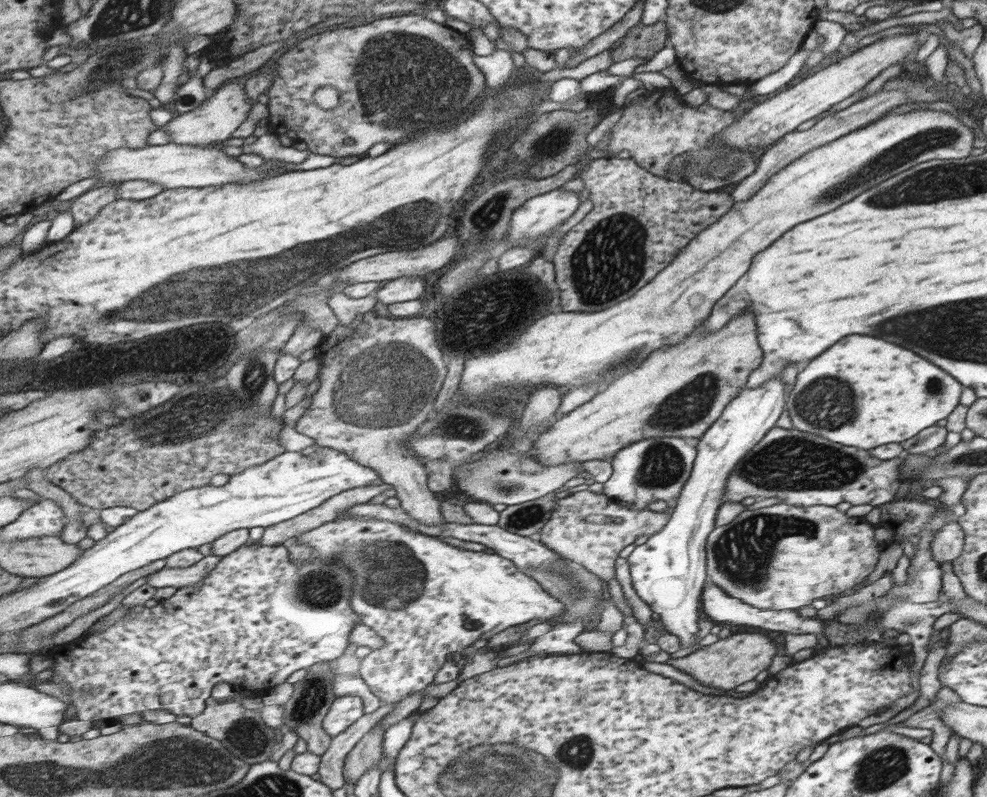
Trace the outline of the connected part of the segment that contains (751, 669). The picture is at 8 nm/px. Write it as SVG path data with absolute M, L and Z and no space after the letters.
M733 630L732 635L726 639L719 639L708 646L701 647L687 656L674 658L668 664L682 670L682 673L690 675L695 681L706 688L720 688L720 690L732 690L744 682L753 680L758 674L766 670L773 662L778 648L774 642L770 642L762 634L738 632Z

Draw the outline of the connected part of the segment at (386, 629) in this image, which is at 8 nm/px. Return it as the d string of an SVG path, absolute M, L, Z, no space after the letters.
M336 519L329 522L325 526L316 528L309 528L306 534L300 534L297 537L300 544L311 546L314 548L314 555L317 558L325 558L325 560L341 560L344 568L350 571L352 575L352 594L350 602L352 603L353 611L360 617L363 625L369 626L375 633L384 639L384 646L377 649L372 649L370 654L362 659L360 668L360 678L369 686L372 694L378 696L384 703L397 703L405 698L411 696L415 692L421 692L430 684L433 684L433 680L436 674L446 662L448 654L454 654L454 652L461 652L464 657L470 653L470 644L476 642L479 638L489 639L491 636L506 630L512 626L517 626L530 622L534 618L538 618L541 621L550 622L553 625L556 621L561 620L564 612L564 604L557 598L552 597L544 588L531 576L527 576L523 571L518 568L510 559L502 558L502 555L489 551L474 552L470 550L454 547L450 544L440 542L438 538L433 538L432 535L424 535L416 532L408 532L390 521L381 520L368 520L364 519Z

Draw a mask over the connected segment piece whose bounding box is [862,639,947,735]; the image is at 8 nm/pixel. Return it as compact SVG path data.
M945 639L938 641L934 649L929 652L928 657L925 658L919 679L919 691L921 693L915 700L915 703L882 724L870 725L868 728L862 727L862 730L865 731L867 735L877 733L889 725L904 722L911 715L921 711L927 704L931 704L931 702L937 698L938 691L943 687L938 680L938 669L939 666L942 665L942 660L946 657L946 645Z

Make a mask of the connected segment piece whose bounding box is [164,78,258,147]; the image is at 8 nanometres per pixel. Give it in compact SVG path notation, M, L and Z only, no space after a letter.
M247 78L228 83L220 90L214 92L200 108L189 113L177 114L175 119L164 128L170 135L170 142L182 145L194 146L219 146L245 124L251 112L258 104L258 100L253 100L247 93Z

